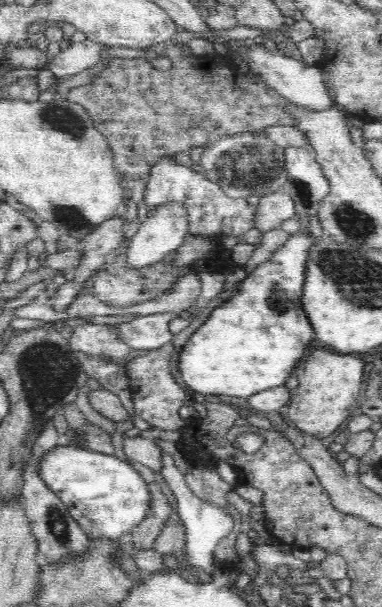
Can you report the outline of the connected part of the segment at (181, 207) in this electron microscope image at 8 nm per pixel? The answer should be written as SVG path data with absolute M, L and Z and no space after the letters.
M168 201L164 205L156 205L152 213L140 223L139 230L131 237L127 247L127 266L134 268L148 267L149 264L157 263L164 259L169 251L175 250L184 243L184 236L188 233L187 209L185 203L179 201Z

